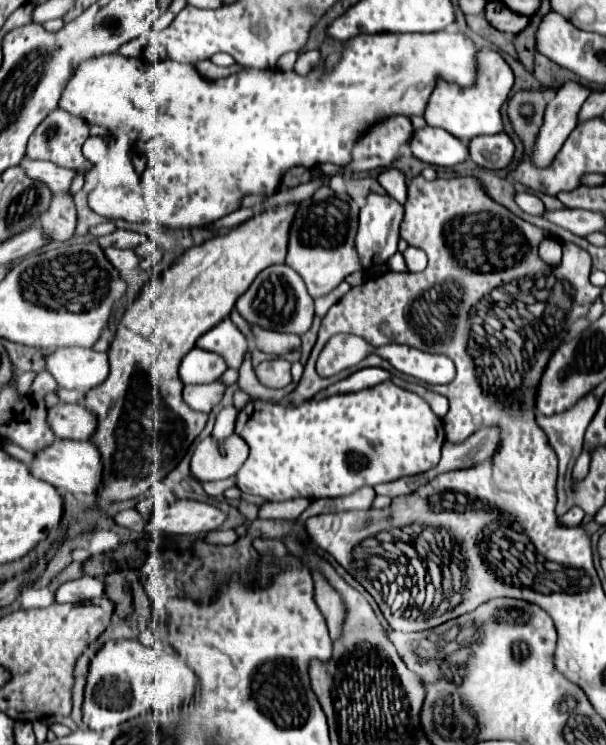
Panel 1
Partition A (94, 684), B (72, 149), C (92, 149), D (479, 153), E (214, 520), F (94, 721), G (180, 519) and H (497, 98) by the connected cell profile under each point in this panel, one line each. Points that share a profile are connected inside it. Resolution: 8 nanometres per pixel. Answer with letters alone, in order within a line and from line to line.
A F
B
C
D
E G
H

